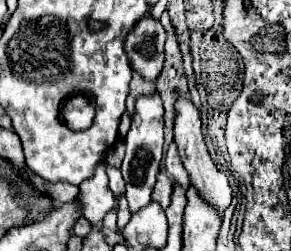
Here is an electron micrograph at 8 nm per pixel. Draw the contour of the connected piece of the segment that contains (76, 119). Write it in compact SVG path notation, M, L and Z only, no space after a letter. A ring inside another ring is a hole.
M86 91L84 95L70 97L62 111L64 123L72 131L88 129L94 121L94 115L96 115L96 105L94 105L94 95L90 91Z

